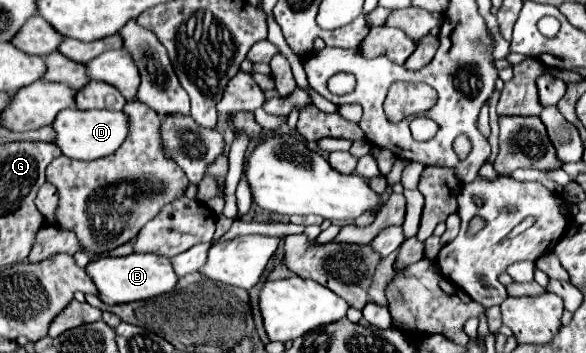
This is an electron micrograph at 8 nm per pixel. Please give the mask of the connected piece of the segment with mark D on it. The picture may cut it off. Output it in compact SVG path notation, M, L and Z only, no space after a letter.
M68 108L62 110L54 120L56 130L56 144L60 146L62 154L76 160L96 160L114 154L122 142L126 140L130 126L130 118L124 112L112 112L112 110L78 110Z

